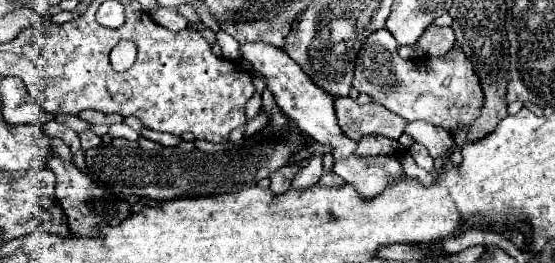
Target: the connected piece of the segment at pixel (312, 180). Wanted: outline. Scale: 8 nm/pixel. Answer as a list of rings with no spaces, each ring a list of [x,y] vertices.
[[[323,151],[311,153],[309,165],[299,169],[299,173],[295,175],[295,179],[291,183],[291,189],[305,189],[305,187],[311,187],[319,181],[319,177],[323,173],[323,155],[325,155]]]

